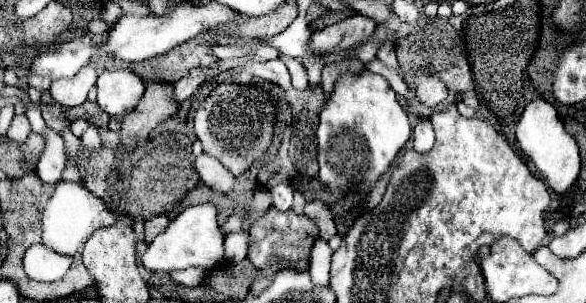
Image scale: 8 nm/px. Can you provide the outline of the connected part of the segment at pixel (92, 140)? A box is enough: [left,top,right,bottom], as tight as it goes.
[81,125,101,153]

